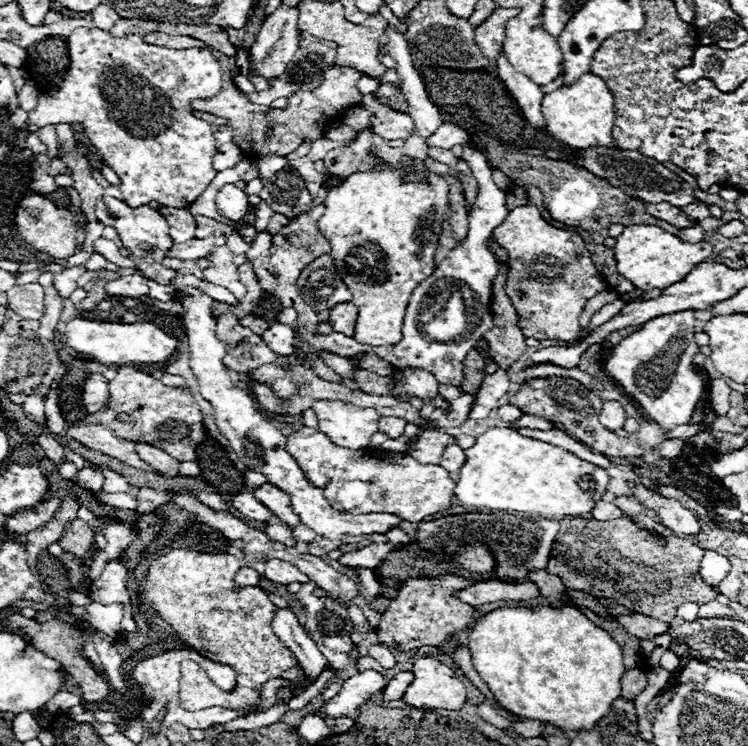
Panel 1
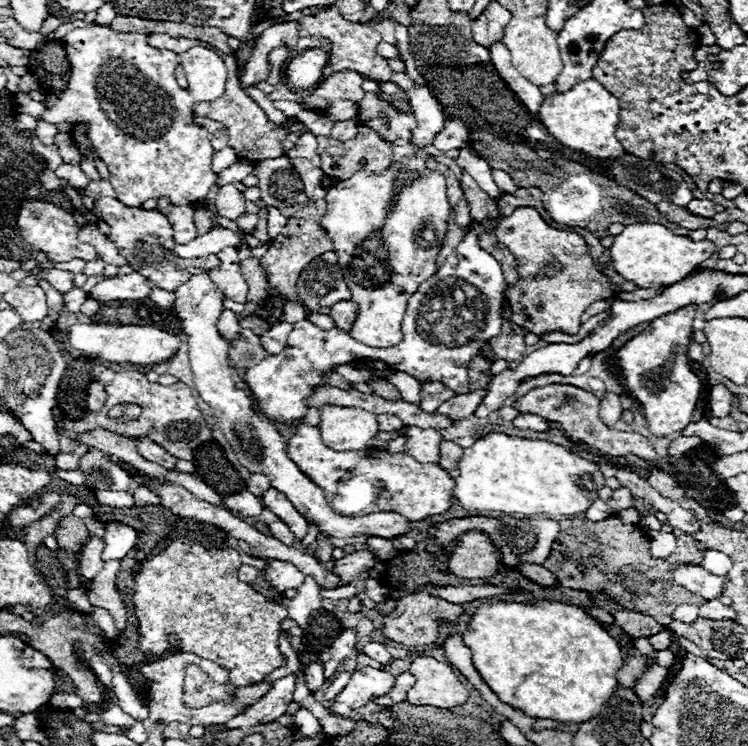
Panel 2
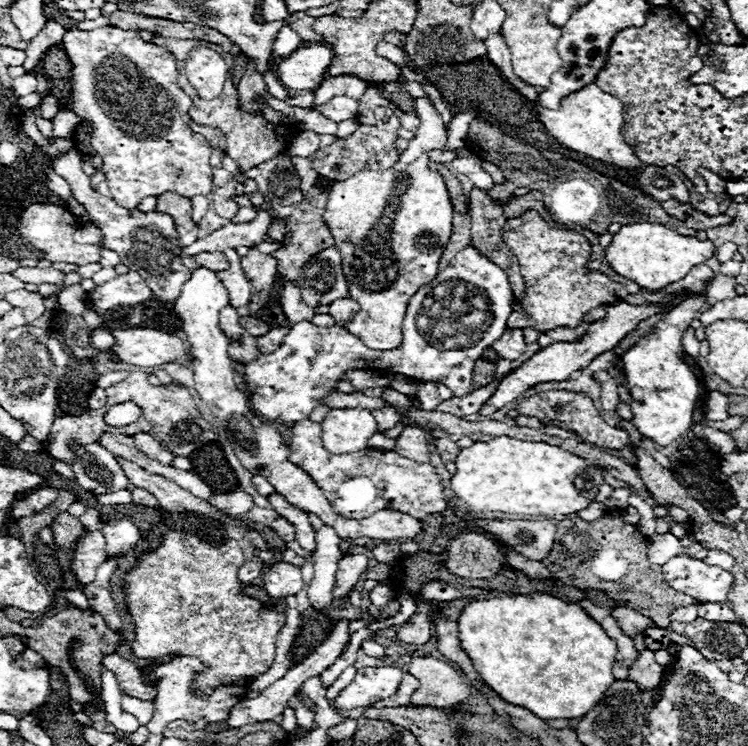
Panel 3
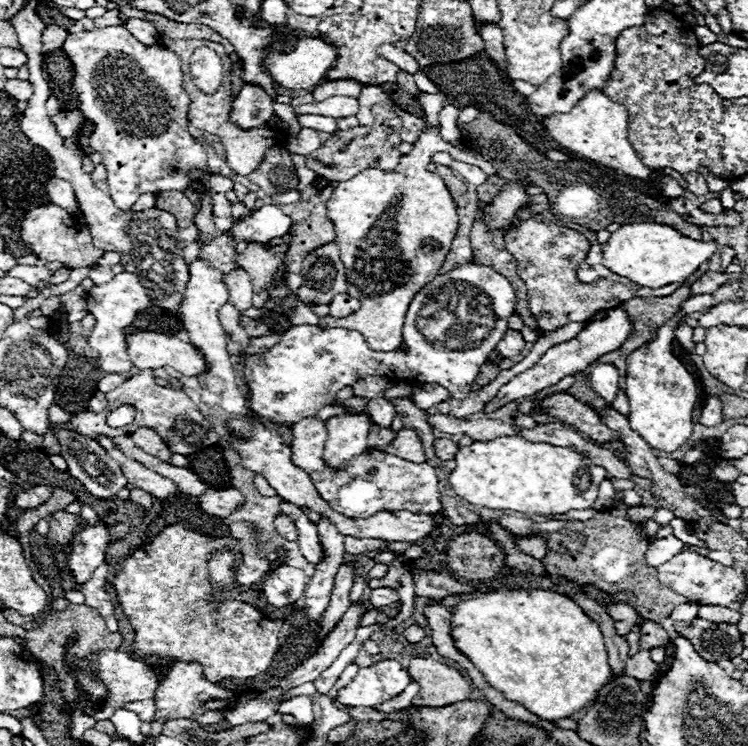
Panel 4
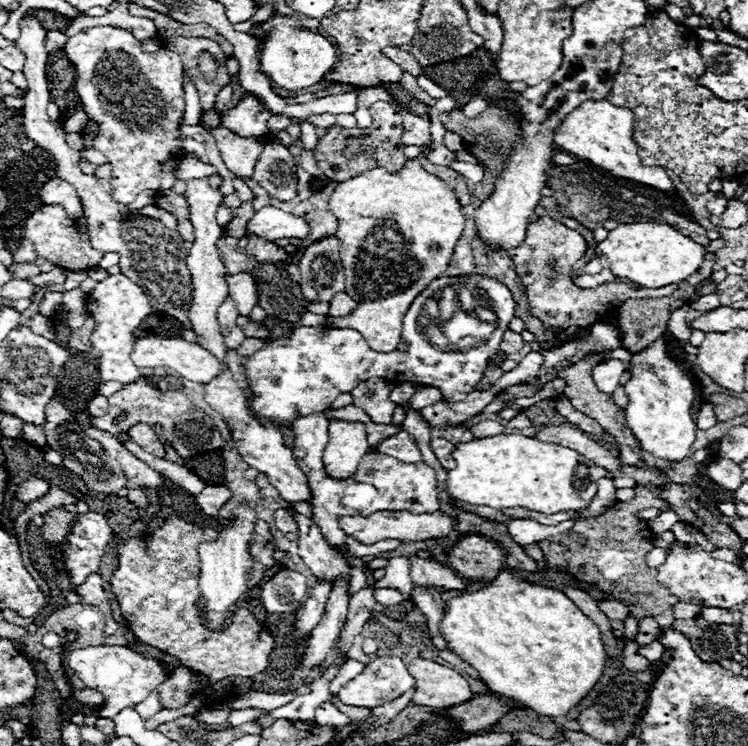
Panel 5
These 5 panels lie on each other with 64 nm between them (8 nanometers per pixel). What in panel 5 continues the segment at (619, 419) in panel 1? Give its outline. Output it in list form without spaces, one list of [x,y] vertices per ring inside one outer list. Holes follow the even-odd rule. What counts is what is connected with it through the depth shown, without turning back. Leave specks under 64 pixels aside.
[[[608,360],[608,362],[600,362],[592,368],[592,378],[594,384],[600,388],[600,392],[612,396],[612,392],[618,388],[618,380],[620,376],[626,372],[626,366],[620,360]]]

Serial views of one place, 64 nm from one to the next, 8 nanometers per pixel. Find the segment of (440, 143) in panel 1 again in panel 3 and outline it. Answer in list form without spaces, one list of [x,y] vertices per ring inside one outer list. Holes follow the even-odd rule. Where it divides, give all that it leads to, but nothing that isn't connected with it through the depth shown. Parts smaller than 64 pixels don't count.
[[[462,112],[452,118],[452,122],[446,128],[446,148],[448,150],[456,150],[456,148],[464,146],[472,120],[474,120],[472,112]]]

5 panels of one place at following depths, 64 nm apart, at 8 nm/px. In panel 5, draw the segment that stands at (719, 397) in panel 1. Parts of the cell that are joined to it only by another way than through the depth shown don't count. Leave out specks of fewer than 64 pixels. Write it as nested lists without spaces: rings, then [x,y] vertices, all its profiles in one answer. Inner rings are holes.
[[[704,404],[704,406],[700,408],[700,412],[698,412],[696,426],[698,426],[700,430],[708,430],[708,428],[712,428],[716,422],[718,422],[718,420],[716,420],[716,414],[714,414],[714,406],[712,406],[712,404]]]

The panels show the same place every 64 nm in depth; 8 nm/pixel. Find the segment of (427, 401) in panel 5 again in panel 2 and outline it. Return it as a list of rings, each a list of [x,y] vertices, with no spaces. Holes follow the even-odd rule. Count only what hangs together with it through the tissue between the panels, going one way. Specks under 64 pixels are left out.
[[[436,382],[424,384],[424,386],[422,386],[422,392],[420,392],[420,408],[422,408],[424,412],[432,414],[432,412],[436,412],[436,408],[438,408],[442,402],[446,402],[446,400],[450,400],[450,398],[454,398],[454,396],[458,396],[458,394],[452,392],[450,388],[444,388],[444,384],[436,384]]]

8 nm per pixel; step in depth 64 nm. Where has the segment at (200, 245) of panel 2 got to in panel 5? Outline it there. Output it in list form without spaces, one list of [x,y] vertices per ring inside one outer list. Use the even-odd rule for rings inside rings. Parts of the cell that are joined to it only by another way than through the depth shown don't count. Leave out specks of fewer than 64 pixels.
[[[266,206],[254,214],[246,224],[246,234],[254,234],[264,240],[276,238],[306,238],[308,224],[304,218],[288,214],[280,208]]]

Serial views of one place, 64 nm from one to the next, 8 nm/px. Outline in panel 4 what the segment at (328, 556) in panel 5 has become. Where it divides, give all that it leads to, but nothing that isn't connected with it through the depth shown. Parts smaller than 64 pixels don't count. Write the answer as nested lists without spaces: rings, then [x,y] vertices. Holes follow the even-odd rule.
[[[280,502],[280,510],[282,514],[286,514],[298,528],[298,546],[300,546],[300,552],[302,556],[310,562],[310,564],[318,564],[320,562],[320,540],[318,540],[318,530],[316,530],[316,524],[308,520],[308,516],[302,512],[302,508],[296,508],[294,504],[288,504],[288,502]]]

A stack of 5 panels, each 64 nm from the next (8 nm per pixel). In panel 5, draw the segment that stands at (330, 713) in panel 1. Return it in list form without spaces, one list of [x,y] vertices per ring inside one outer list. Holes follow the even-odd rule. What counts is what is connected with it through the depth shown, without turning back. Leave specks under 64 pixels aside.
[[[382,656],[372,660],[364,672],[350,680],[338,692],[338,698],[348,706],[374,708],[394,700],[412,686],[414,678],[410,676],[404,662],[396,656]]]

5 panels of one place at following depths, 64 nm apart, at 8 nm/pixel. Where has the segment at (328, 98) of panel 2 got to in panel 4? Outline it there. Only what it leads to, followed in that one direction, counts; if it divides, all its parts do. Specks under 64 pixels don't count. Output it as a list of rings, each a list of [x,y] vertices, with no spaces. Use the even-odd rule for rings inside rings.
[[[326,80],[312,92],[315,101],[323,101],[332,96],[360,96],[362,84],[354,80]]]

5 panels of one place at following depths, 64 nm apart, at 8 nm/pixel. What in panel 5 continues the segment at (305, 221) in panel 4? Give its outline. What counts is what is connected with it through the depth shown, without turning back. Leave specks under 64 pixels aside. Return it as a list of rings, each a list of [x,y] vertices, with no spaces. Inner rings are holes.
[[[328,180],[328,184],[326,184],[320,192],[316,192],[316,194],[310,196],[308,200],[302,200],[302,202],[296,204],[294,214],[296,214],[296,216],[304,216],[304,220],[308,220],[308,224],[310,224],[310,234],[308,234],[308,238],[300,240],[302,246],[296,248],[294,254],[292,254],[296,264],[300,262],[304,250],[308,248],[308,244],[336,234],[336,230],[338,230],[338,220],[328,212],[328,200],[330,200],[334,188],[336,188],[336,182]]]

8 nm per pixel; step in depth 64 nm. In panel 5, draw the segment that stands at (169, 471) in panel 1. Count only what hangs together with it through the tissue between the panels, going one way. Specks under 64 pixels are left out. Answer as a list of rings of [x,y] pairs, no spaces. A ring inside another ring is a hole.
[[[136,424],[136,426],[132,426],[128,430],[128,436],[130,436],[132,442],[140,444],[140,448],[144,448],[146,452],[152,452],[154,456],[160,456],[160,458],[166,456],[166,450],[164,450],[162,442],[158,440],[158,436],[156,436],[156,432],[154,432],[152,426],[148,426],[148,424]]]

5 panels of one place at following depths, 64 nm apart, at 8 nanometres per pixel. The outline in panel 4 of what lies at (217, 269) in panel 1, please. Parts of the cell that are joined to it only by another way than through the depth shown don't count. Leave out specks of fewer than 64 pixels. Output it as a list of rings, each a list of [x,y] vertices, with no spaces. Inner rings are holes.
[[[236,268],[236,270],[228,272],[228,274],[224,274],[224,284],[228,286],[230,302],[238,310],[246,310],[246,308],[252,306],[254,288],[252,288],[252,282],[250,282],[250,276],[242,268]]]

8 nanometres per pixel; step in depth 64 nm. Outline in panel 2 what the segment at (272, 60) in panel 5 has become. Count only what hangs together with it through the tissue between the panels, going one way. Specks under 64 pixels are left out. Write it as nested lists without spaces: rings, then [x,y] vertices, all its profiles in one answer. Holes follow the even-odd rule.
[[[320,48],[306,50],[284,66],[284,78],[292,88],[312,88],[322,78],[322,68],[328,54]]]

